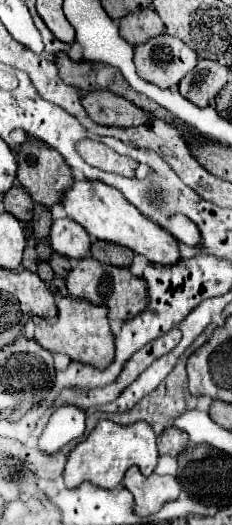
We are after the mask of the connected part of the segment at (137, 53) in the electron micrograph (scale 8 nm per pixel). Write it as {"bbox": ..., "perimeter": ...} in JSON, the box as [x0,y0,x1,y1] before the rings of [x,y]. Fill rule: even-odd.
{"bbox":[134,32,198,88],"perimeter":[[[164,32],[134,48],[134,64],[146,82],[160,88],[172,88],[190,70],[194,70],[198,64],[198,54],[194,54],[190,46],[182,44],[180,38]]]}

